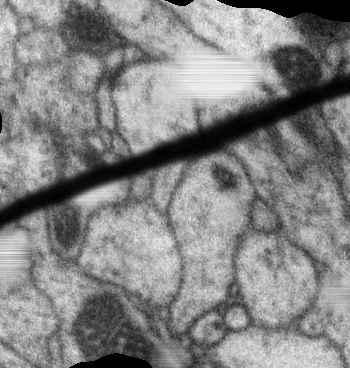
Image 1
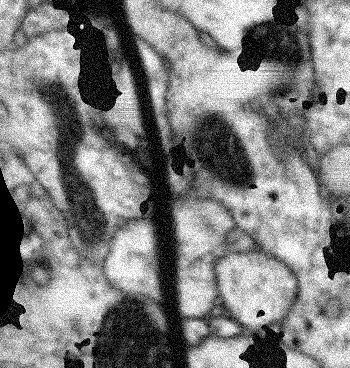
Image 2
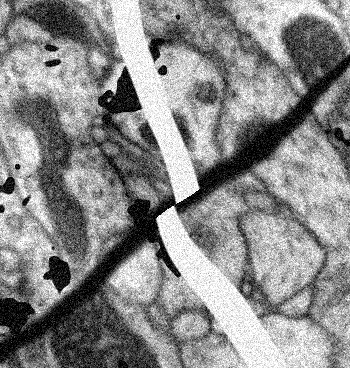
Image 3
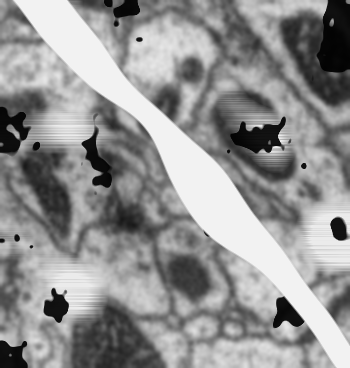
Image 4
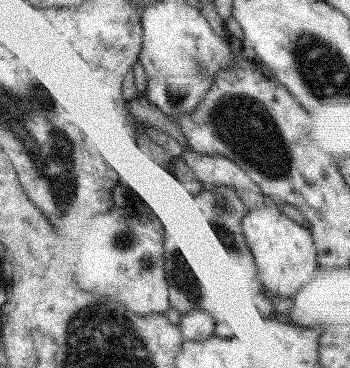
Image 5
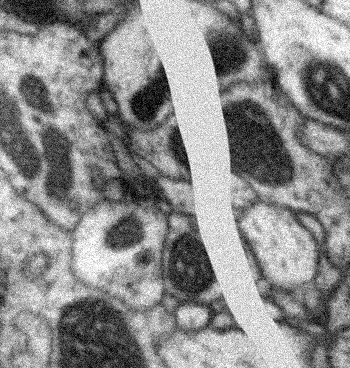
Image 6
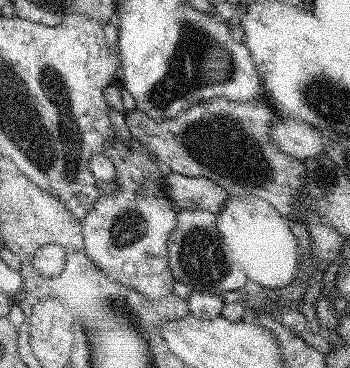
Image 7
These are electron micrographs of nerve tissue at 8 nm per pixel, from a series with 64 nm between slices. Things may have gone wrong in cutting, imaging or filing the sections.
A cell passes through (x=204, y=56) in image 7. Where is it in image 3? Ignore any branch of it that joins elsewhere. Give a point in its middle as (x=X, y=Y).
(x=176, y=88)

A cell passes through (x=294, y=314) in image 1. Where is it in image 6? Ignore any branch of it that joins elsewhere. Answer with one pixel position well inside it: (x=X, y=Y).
(x=288, y=255)

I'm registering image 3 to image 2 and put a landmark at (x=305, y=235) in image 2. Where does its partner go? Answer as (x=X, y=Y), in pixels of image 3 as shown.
(x=339, y=218)

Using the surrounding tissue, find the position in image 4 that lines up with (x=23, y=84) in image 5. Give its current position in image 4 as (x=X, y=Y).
(x=16, y=90)

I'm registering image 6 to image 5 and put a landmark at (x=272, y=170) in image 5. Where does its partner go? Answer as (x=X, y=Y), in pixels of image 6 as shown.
(x=274, y=178)

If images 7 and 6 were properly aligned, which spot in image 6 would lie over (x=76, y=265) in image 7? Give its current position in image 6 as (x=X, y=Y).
(x=59, y=271)

